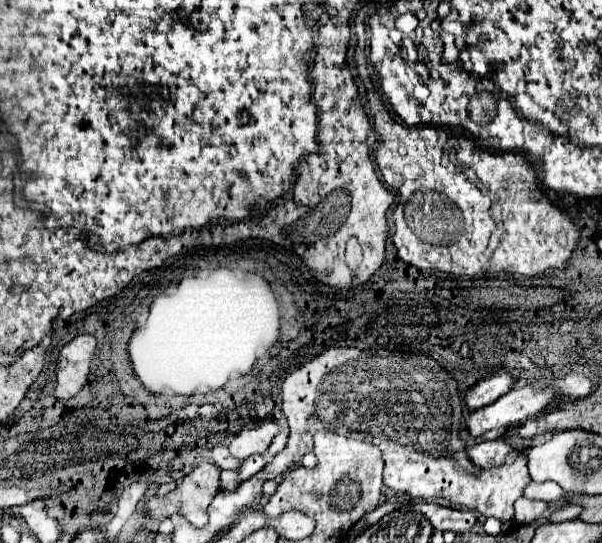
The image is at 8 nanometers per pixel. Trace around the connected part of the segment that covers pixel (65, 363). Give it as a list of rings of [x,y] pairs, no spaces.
[[[82,334],[60,350],[56,366],[56,392],[54,392],[56,398],[68,400],[76,396],[80,388],[88,382],[96,344],[98,344],[96,336]]]

